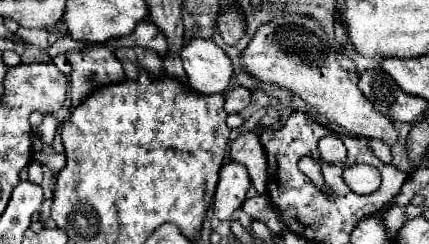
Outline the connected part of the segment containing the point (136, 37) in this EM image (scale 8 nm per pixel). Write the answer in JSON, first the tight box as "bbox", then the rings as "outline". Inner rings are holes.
{"bbox":[107,22,169,58],"outline":[[[141,22],[133,34],[129,34],[125,38],[109,40],[107,44],[109,46],[141,46],[141,48],[151,48],[161,58],[167,56],[167,52],[169,52],[167,38],[163,38],[163,32],[153,22]]]}

